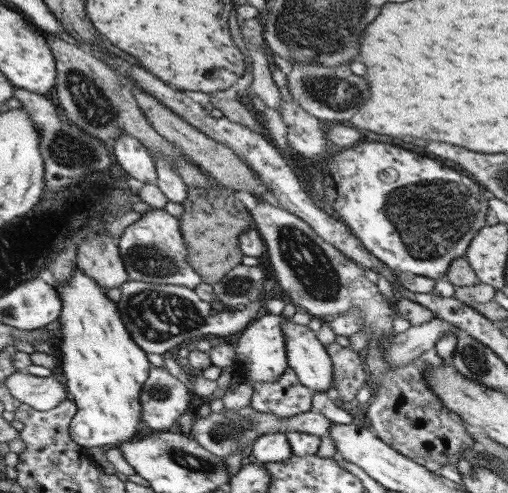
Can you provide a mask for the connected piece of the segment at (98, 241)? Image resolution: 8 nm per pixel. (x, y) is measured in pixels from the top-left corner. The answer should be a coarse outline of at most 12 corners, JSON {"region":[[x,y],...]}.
{"region":[[92,235],[77,266],[104,290],[129,280],[117,241]]}

